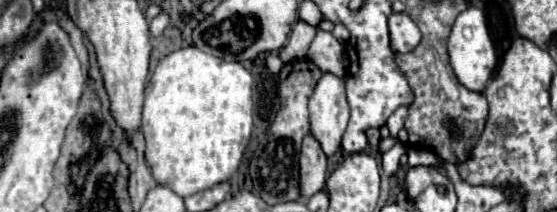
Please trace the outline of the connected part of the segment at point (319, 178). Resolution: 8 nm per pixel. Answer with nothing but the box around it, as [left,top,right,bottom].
[300,134,328,196]

